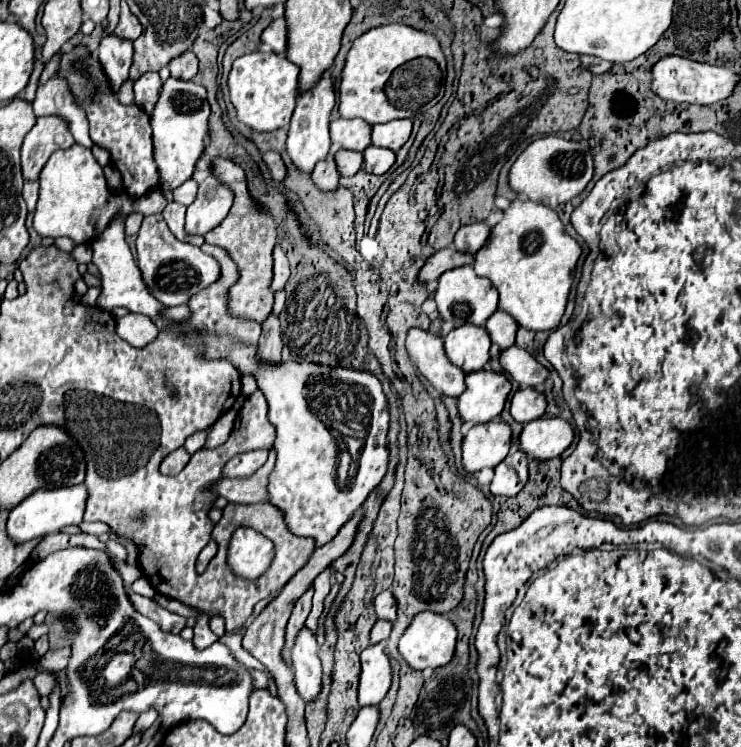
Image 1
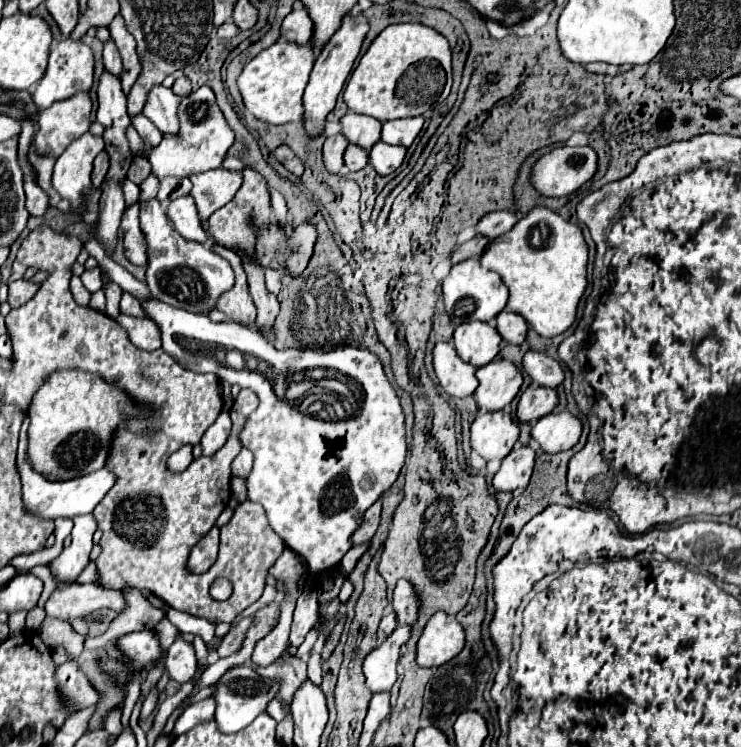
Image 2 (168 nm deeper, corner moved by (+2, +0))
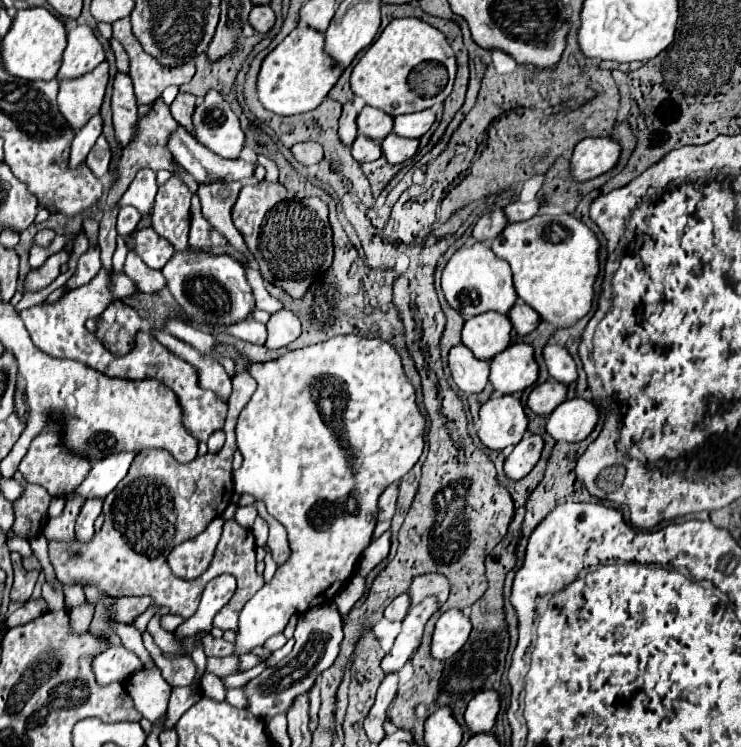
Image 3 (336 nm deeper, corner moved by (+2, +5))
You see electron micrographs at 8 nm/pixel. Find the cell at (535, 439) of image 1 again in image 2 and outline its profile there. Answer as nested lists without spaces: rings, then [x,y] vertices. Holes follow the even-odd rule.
[[[570,411],[550,413],[534,423],[532,439],[540,443],[544,453],[560,453],[572,449],[582,435],[582,421]]]

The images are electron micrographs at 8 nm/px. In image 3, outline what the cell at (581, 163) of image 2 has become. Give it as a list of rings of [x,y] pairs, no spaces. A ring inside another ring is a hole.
[[[584,138],[576,144],[568,162],[570,176],[576,182],[586,182],[608,172],[620,156],[620,144],[610,138]]]

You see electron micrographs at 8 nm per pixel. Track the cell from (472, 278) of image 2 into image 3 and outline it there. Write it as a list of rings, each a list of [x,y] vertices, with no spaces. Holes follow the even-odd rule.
[[[474,242],[470,246],[462,246],[454,252],[442,272],[442,292],[448,304],[462,314],[464,320],[482,314],[482,312],[500,312],[508,314],[516,300],[516,290],[512,286],[512,270],[508,262],[496,258],[490,250],[490,244]]]

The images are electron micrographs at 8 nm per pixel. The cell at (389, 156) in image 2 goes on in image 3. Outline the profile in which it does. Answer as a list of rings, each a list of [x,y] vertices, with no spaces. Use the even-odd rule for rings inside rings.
[[[388,134],[382,140],[382,156],[388,160],[388,164],[402,164],[408,160],[418,148],[418,140],[400,138],[396,134]]]

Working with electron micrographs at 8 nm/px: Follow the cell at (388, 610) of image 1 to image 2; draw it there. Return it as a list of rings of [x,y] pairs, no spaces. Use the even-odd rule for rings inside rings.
[[[408,579],[398,581],[398,585],[394,589],[392,607],[398,615],[398,623],[402,623],[402,625],[416,623],[418,613],[420,613],[420,601],[418,601],[418,593],[414,591],[414,585]]]

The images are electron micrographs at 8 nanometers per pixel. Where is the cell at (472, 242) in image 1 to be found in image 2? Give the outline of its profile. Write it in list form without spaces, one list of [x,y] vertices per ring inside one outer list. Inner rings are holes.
[[[494,211],[482,217],[482,221],[476,225],[476,233],[496,239],[498,235],[508,233],[516,221],[518,221],[518,215],[514,211]]]

